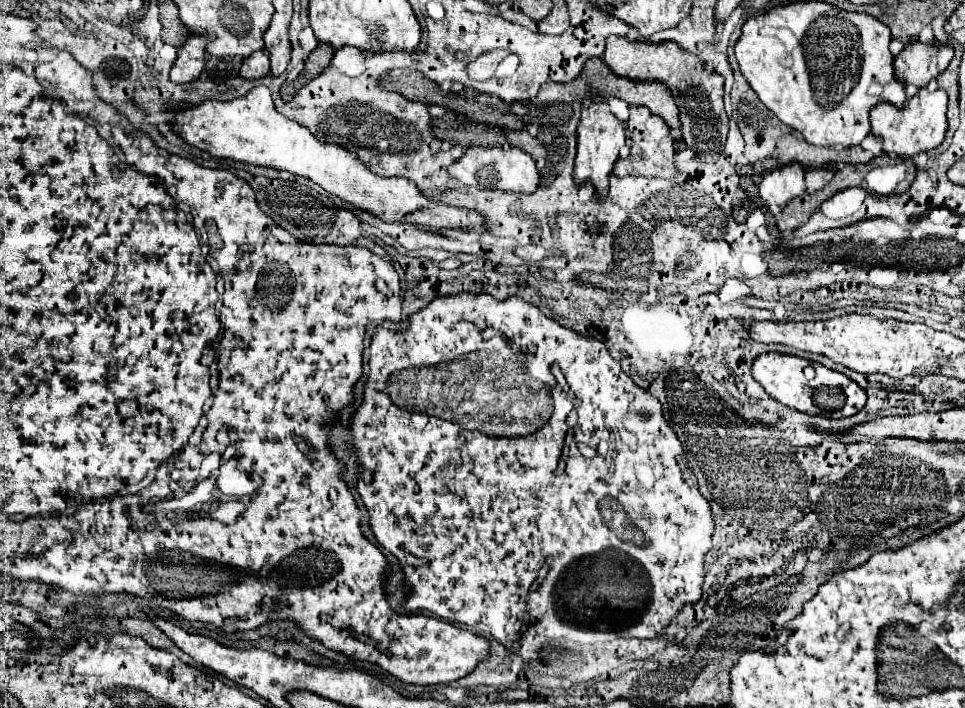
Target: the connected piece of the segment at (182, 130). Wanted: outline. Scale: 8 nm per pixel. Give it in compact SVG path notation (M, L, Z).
M256 86L246 96L230 102L206 100L192 108L184 106L176 112L174 128L190 146L206 150L216 158L230 158L254 166L268 166L310 178L326 192L338 196L342 202L352 204L388 224L402 224L434 234L442 234L446 230L470 232L476 228L488 228L488 220L482 214L434 202L424 196L418 186L408 178L378 176L370 172L352 150L346 150L338 144L320 142L306 126L286 118L274 108L270 90L266 86Z

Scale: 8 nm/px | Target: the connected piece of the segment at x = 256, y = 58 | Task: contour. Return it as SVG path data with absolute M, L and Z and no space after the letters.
M258 50L258 52L250 54L250 58L246 58L240 68L242 78L262 78L268 72L270 72L270 58L268 58L266 50Z

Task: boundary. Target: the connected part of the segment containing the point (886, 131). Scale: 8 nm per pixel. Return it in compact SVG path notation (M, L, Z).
M920 88L914 98L906 102L902 110L896 110L896 106L890 104L878 104L870 112L870 124L872 132L884 140L884 152L894 154L894 156L904 156L912 158L918 152L928 152L936 148L946 134L946 106L948 106L948 96L946 90L928 90Z

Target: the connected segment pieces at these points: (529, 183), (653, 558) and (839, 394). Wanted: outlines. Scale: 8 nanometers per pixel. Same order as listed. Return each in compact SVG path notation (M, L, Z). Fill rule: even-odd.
M470 146L466 148L466 154L458 160L454 160L448 166L448 174L466 186L474 188L498 188L506 192L526 192L532 194L540 186L540 174L536 168L536 162L530 154L522 152L520 148L480 148Z
M462 292L456 296L442 296L434 298L424 308L416 310L408 318L408 330L384 330L376 328L370 344L370 376L366 386L374 386L374 390L382 388L386 390L388 376L392 372L406 368L406 352L410 352L410 358L418 362L418 366L432 366L440 362L448 362L458 358L460 354L476 352L476 350L490 350L498 356L506 356L506 362L512 362L516 366L522 366L530 378L538 378L542 386L550 390L550 402L554 402L554 410L550 410L550 418L546 418L546 408L542 406L542 414L538 414L538 430L536 430L536 418L526 418L526 430L510 430L508 434L496 434L496 412L488 412L488 408L476 404L476 408L468 408L466 420L446 420L442 416L430 416L422 412L408 412L392 404L388 394L364 394L362 404L356 408L356 412L350 418L350 434L352 434L352 450L358 458L358 480L356 480L356 492L362 498L364 506L368 508L370 516L370 530L376 536L376 540L396 556L400 562L400 568L404 572L404 588L408 590L408 596L402 602L404 612L418 612L426 610L434 616L460 622L464 626L470 626L472 630L486 630L488 636L498 640L506 650L518 654L524 664L540 662L540 654L546 646L552 646L554 640L546 640L550 632L546 630L562 630L566 622L574 622L574 626L586 626L586 630L594 630L594 638L598 642L606 644L616 638L658 638L664 634L670 620L688 604L702 598L702 584L706 580L706 568L704 568L704 556L712 550L712 532L714 532L714 520L712 520L712 508L710 502L702 496L698 482L692 480L688 474L684 460L684 448L672 430L670 424L666 424L666 418L662 414L660 402L648 394L644 388L636 386L632 378L620 368L620 362L616 362L602 340L598 338L586 338L584 334L578 334L574 330L568 330L560 326L556 320L544 316L534 304L524 302L522 298L508 298L508 300L496 300L488 294L472 294ZM576 364L586 368L586 374L580 372L576 380ZM580 400L578 420L575 426L573 441L570 444L572 458L568 460L568 466L564 474L556 474L558 460L562 454L564 438L568 432L568 414L574 408L574 402ZM599 440L610 443L607 450L607 458L594 458L588 460L582 454L578 454L577 443L582 442L588 446L595 446Z
M766 352L752 364L752 378L780 404L806 414L820 414L826 418L848 418L860 412L866 404L866 392L842 372L830 370L820 362L804 360L790 354Z

